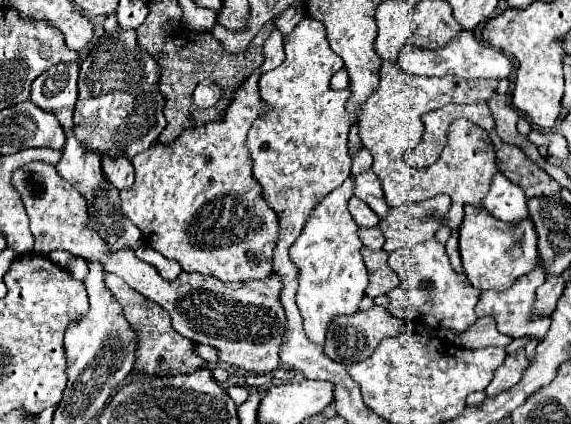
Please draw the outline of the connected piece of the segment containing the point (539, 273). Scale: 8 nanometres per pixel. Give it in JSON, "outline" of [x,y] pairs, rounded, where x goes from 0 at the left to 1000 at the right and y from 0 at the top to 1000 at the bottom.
{"outline":[[[942,613],[939,632],[921,646],[921,651],[911,651],[890,684],[883,689],[869,689],[869,684],[848,684],[841,693],[841,712],[834,717],[834,745],[837,750],[848,750],[848,745],[862,745],[869,755],[869,774],[879,783],[879,788],[890,788],[897,797],[925,797],[925,811],[921,811],[921,840],[925,849],[932,849],[932,840],[939,835],[939,816],[946,811],[946,802],[953,802],[953,792],[960,788],[960,774],[967,764],[967,745],[946,745],[946,741],[935,741],[935,712],[939,712],[939,679],[946,670],[953,670],[956,660],[956,642],[953,642],[953,623],[949,613]]]}

